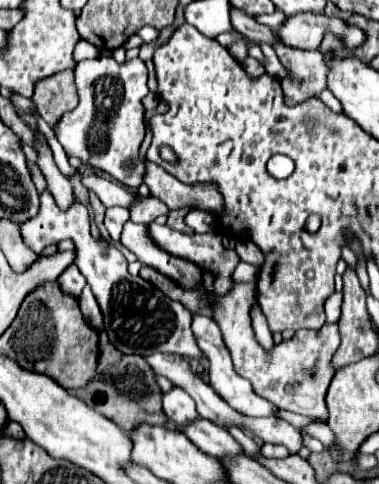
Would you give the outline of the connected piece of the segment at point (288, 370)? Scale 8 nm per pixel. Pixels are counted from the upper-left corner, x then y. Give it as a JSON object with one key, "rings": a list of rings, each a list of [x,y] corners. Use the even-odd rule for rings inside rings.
{"rings":[[[236,283],[230,293],[216,297],[210,303],[212,319],[222,329],[224,343],[232,355],[236,373],[240,377],[246,377],[254,385],[254,391],[258,395],[274,401],[274,405],[278,405],[280,409],[328,421],[326,391],[336,373],[332,357],[340,345],[338,323],[324,323],[318,331],[298,329],[290,341],[282,341],[274,345],[272,351],[264,351],[264,347],[256,341],[250,325],[250,309],[254,303],[256,283]]]}

